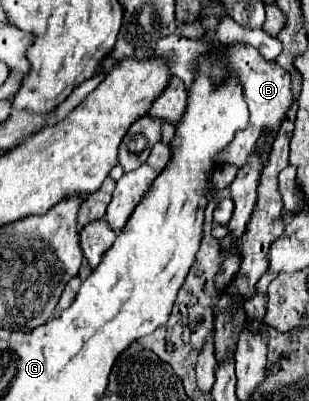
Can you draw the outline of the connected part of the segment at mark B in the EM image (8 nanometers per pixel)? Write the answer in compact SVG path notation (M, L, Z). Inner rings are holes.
M231 44L231 46L227 46L227 50L225 50L225 62L229 64L229 70L233 70L241 78L241 86L243 86L245 102L249 104L251 118L249 118L247 130L241 132L241 134L237 134L235 140L215 160L219 164L233 164L233 166L241 168L241 166L245 166L247 156L255 148L261 130L265 130L265 128L273 130L273 132L279 130L279 124L281 124L287 108L293 102L291 80L289 80L289 74L281 66L277 66L275 60L267 62L259 54L259 50L253 48L253 46L249 46L249 44Z

